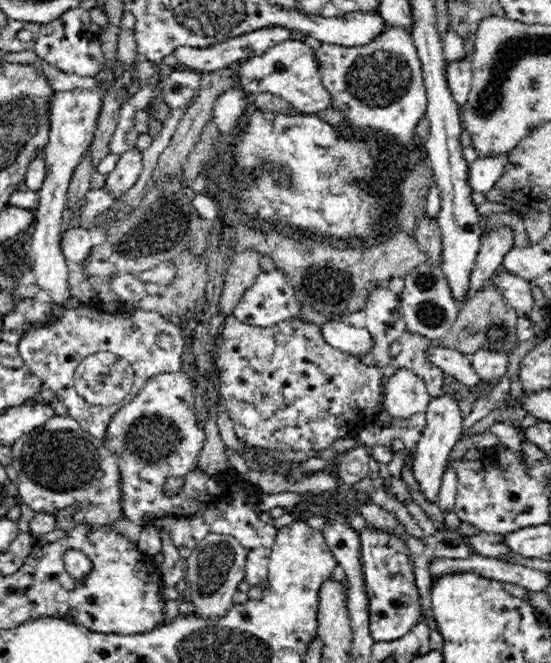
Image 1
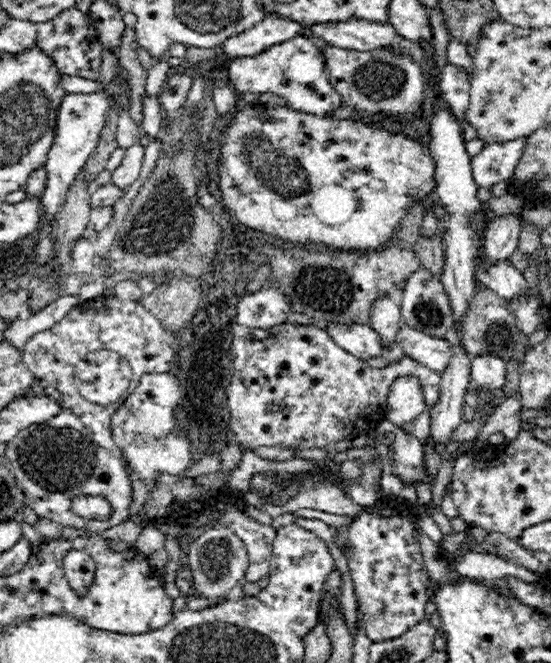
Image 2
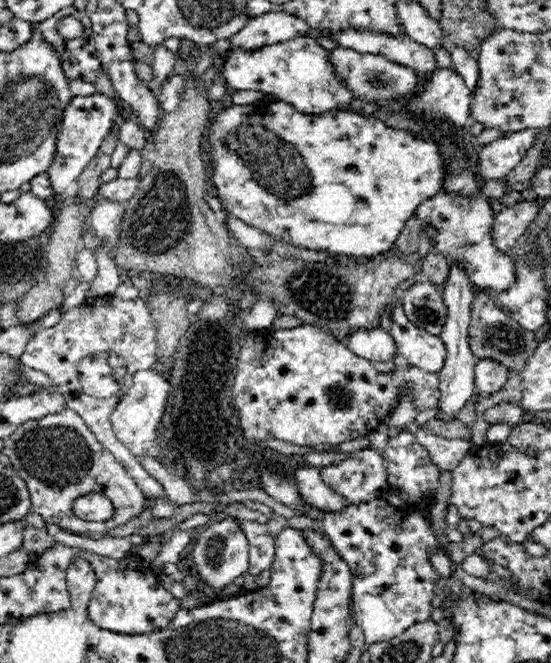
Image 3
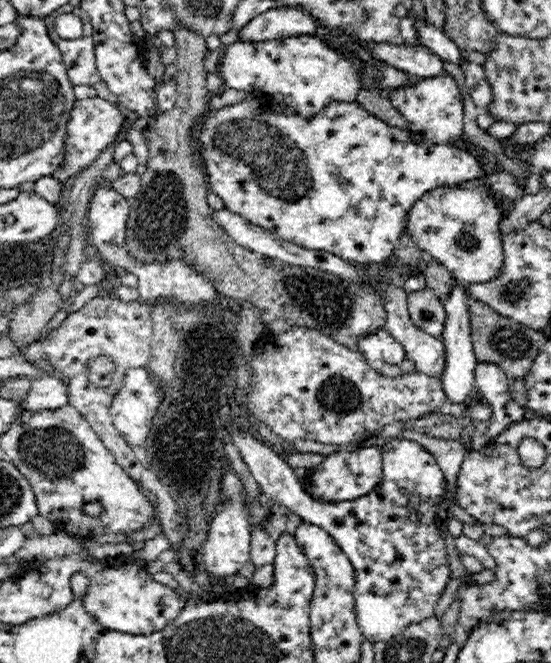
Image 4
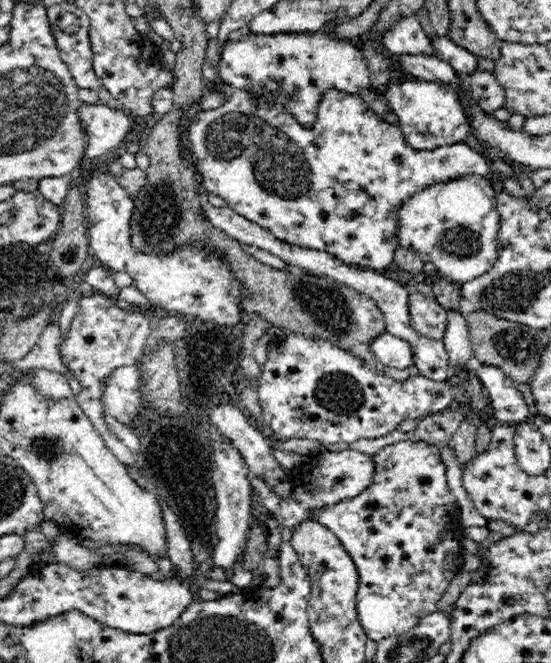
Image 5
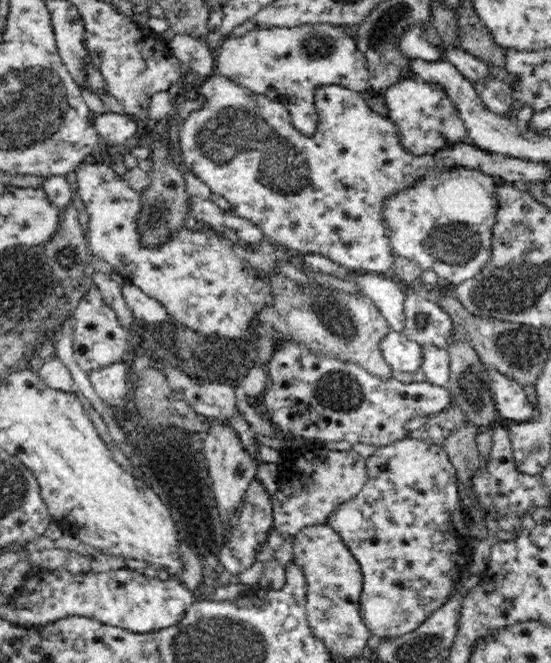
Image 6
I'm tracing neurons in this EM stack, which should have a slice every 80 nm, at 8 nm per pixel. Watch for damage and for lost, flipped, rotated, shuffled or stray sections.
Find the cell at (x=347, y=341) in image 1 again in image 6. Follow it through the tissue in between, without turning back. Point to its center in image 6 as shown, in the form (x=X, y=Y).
(x=404, y=356)

